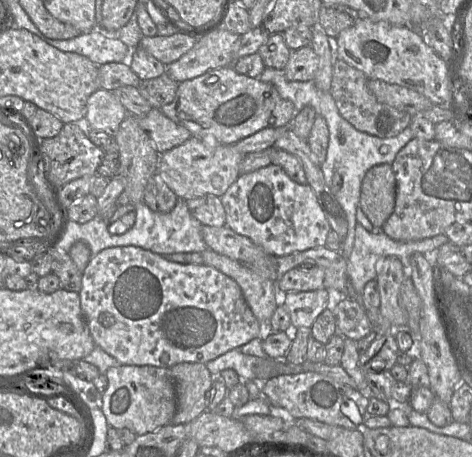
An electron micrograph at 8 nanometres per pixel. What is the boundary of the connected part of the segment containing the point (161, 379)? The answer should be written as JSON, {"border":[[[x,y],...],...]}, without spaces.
{"border":[[[119,365],[110,367],[105,375],[108,386],[102,393],[101,410],[109,426],[128,428],[137,435],[143,435],[172,422],[177,410],[177,396],[169,368]]]}

